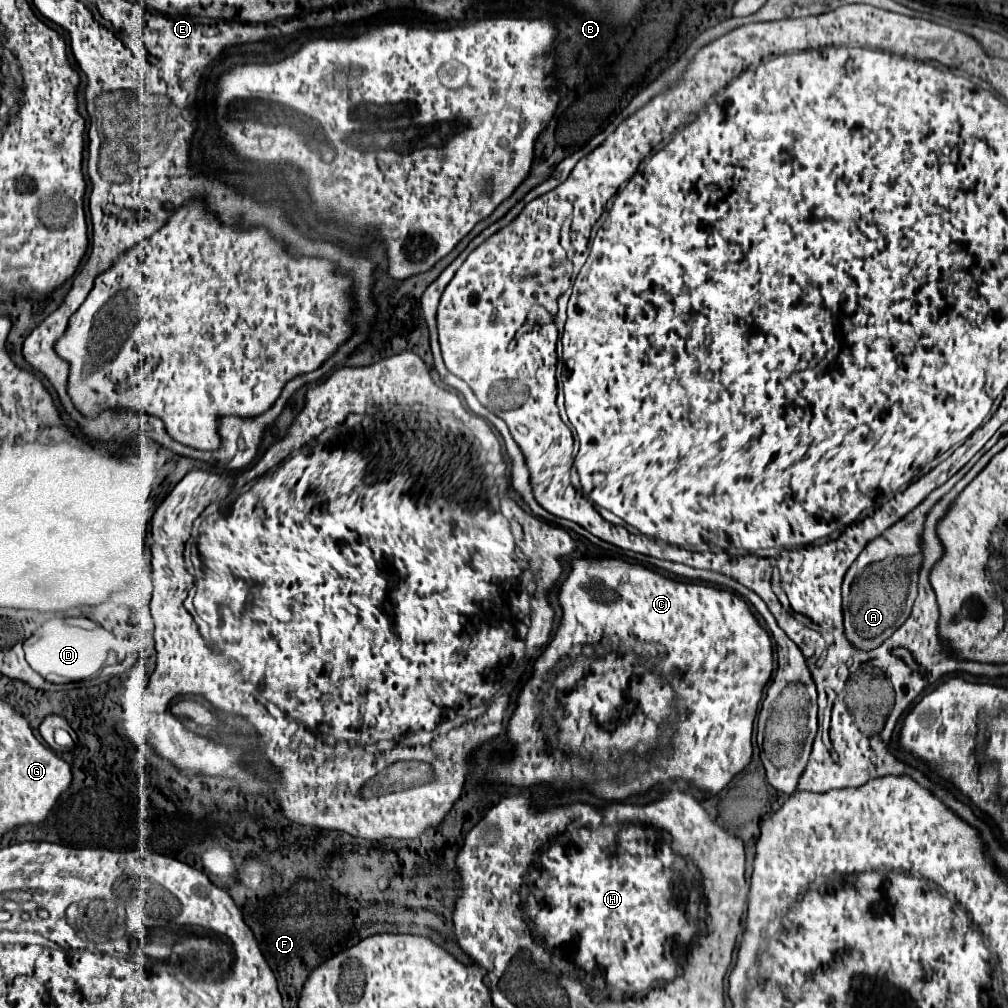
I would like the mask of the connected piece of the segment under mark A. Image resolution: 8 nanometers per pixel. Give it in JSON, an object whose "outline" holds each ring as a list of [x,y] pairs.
{"outline":[[[964,465],[952,479],[942,487],[934,489],[916,509],[912,509],[898,523],[888,527],[880,537],[872,539],[858,559],[850,565],[842,581],[842,611],[844,611],[844,635],[856,649],[876,649],[880,647],[910,615],[912,603],[918,593],[918,567],[922,561],[920,533],[924,527],[924,517],[932,505],[946,495],[972,465]]]}

